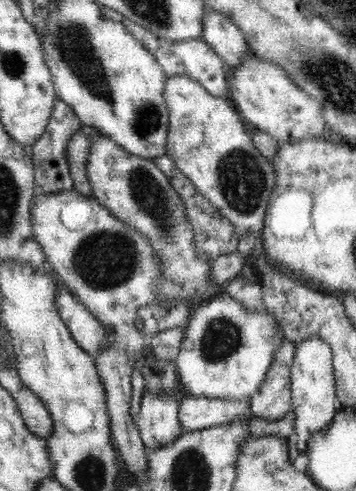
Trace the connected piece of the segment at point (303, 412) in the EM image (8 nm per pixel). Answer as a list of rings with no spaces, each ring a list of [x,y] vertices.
[[[319,336],[304,338],[296,344],[295,360],[291,368],[291,396],[292,406],[295,409],[295,432],[298,434],[298,449],[306,454],[308,440],[312,434],[325,430],[330,425],[331,419],[337,410],[336,398],[336,378],[334,377],[334,367],[332,364],[332,348]]]

